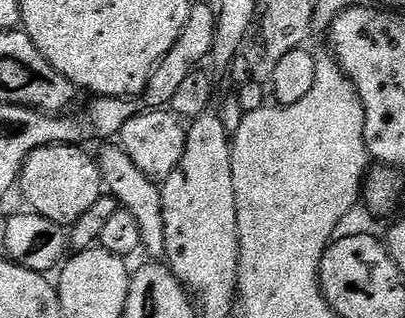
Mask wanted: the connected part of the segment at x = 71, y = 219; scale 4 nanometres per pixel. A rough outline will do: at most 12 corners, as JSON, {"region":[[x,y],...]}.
{"region":[[77,145],[29,154],[17,189],[30,212],[70,227],[104,196]]}

